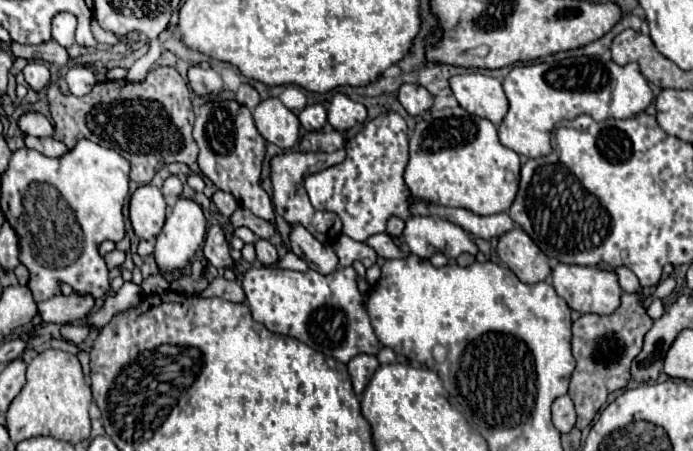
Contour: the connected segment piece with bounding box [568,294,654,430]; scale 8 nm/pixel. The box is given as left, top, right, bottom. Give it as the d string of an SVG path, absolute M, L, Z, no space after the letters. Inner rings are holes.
M624 294L622 304L610 316L582 314L572 324L572 354L576 368L570 378L568 396L576 406L576 428L586 428L606 402L608 394L624 388L630 382L630 364L638 350L642 350L644 334L652 324L652 318L642 308L640 294Z

